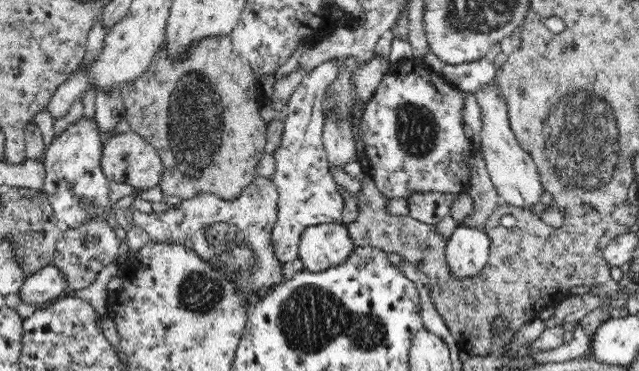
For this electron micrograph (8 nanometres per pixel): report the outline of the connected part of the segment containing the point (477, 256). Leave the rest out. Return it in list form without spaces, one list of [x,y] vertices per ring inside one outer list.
[[[459,227],[446,241],[446,265],[454,279],[473,279],[487,266],[490,238],[484,231]]]

